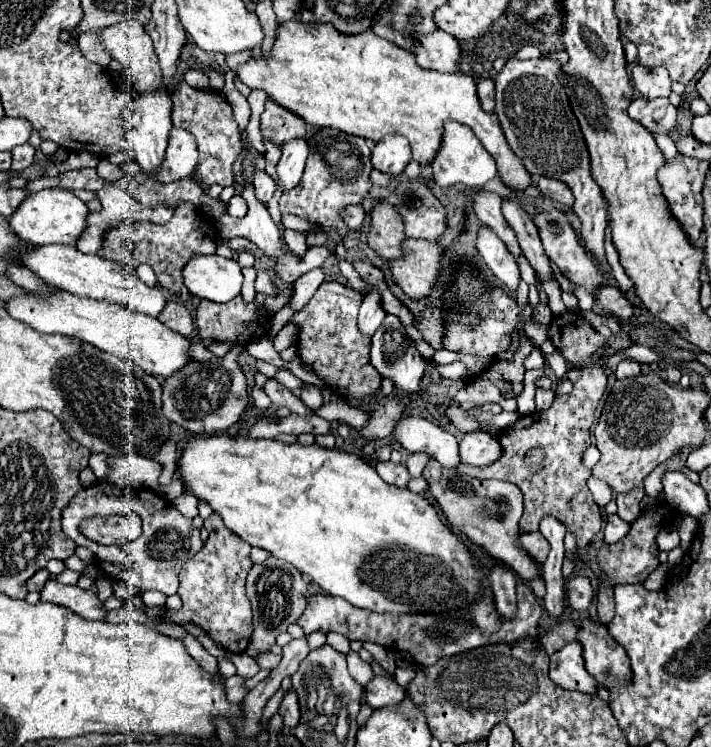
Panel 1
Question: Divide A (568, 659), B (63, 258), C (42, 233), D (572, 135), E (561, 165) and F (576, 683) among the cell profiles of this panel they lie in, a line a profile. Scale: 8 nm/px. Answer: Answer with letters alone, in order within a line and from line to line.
A F
B
C
D E

